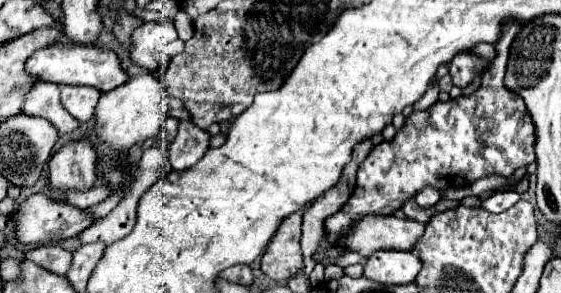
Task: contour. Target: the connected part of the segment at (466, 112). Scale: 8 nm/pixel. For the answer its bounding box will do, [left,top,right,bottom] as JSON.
[325,21,535,245]

